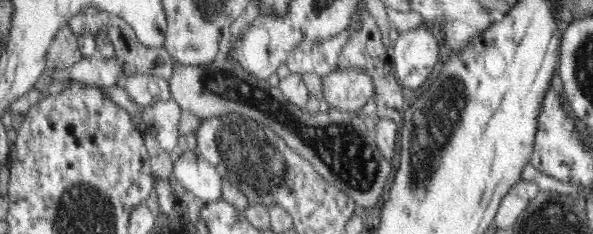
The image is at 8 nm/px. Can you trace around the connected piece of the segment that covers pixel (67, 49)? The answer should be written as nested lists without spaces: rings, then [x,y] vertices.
[[[63,25],[53,37],[47,50],[47,70],[51,68],[69,69],[82,59],[81,51],[77,47],[77,34],[69,25]]]

